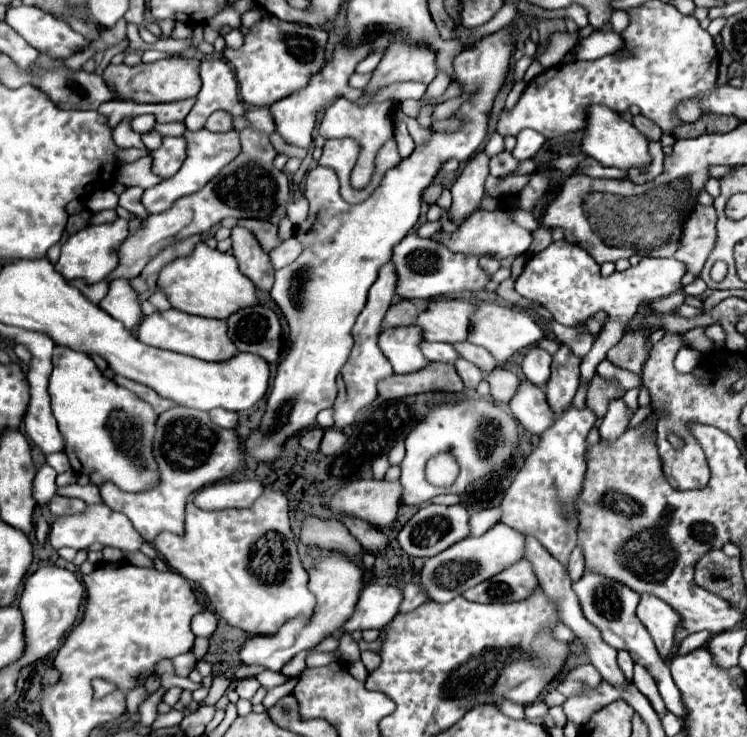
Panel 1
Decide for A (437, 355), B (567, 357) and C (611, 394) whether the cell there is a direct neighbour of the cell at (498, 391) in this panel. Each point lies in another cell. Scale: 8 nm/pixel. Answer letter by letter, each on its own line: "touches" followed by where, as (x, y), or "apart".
A: apart
B: apart
C: apart

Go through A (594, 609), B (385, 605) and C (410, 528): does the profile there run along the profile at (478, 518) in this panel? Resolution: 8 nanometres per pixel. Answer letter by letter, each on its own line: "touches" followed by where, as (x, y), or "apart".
A: apart
B: apart
C: touches (468, 524)

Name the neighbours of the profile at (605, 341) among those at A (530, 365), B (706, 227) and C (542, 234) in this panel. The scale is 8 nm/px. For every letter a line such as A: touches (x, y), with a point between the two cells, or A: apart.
A: apart
B: touches (681, 263)
C: touches (542, 249)

